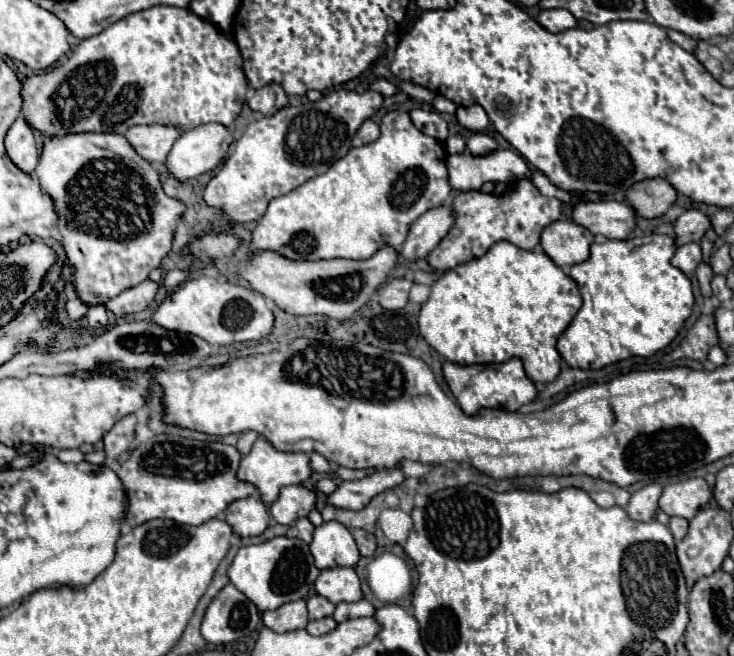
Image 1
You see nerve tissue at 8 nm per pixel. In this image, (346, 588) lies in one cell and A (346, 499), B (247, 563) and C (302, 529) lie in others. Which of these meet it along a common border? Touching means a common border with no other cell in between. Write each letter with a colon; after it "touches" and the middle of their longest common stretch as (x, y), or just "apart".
A: apart
B: touches (315, 580)
C: apart

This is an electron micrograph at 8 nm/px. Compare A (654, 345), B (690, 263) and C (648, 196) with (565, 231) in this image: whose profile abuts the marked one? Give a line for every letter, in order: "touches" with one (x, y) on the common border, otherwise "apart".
A: touches (583, 260)
B: apart
C: apart

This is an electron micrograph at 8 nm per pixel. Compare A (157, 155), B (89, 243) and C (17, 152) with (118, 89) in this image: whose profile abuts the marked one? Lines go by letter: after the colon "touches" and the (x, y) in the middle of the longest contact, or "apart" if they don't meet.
A: touches (155, 123)
B: touches (84, 132)
C: touches (27, 123)

